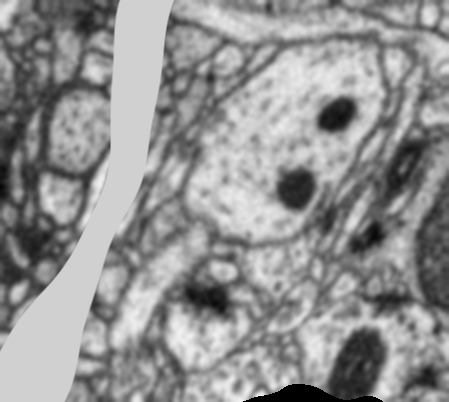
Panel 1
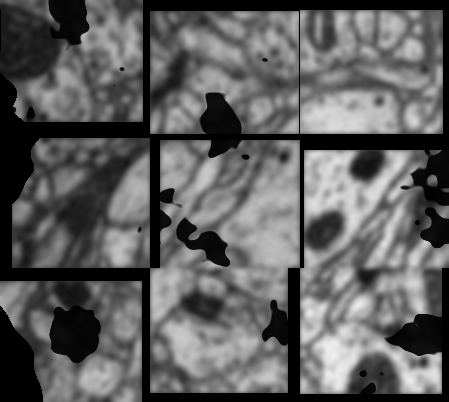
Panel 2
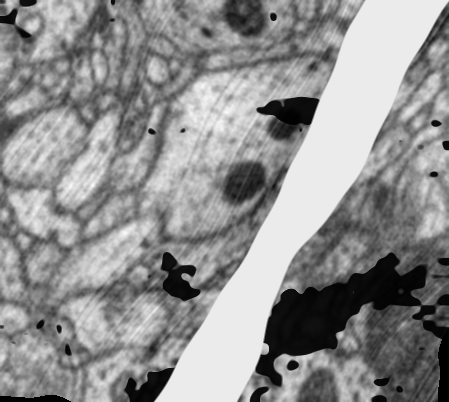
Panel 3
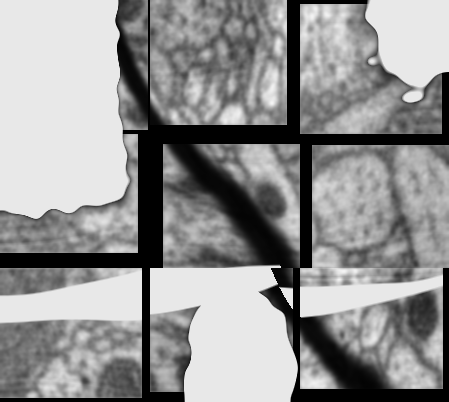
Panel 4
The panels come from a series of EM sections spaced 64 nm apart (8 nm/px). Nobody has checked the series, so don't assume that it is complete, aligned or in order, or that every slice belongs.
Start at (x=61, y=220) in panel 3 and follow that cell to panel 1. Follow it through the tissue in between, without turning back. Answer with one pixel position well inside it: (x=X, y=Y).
(x=63, y=201)

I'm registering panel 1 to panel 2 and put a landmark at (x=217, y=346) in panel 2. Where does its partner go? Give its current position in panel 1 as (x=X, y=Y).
(x=208, y=332)

